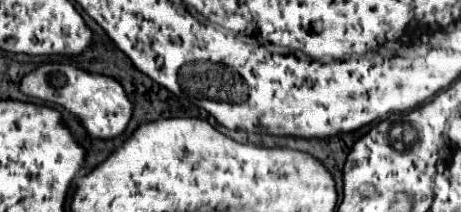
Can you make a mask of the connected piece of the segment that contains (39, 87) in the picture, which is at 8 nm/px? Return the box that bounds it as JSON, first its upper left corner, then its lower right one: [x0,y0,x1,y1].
[19,63,133,139]

